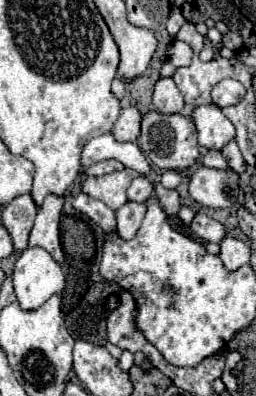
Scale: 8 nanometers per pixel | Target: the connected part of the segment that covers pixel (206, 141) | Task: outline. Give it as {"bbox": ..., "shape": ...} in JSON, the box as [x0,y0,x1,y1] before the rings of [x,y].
{"bbox":[192,106,234,150],"shape":[[[198,106],[192,112],[198,128],[198,144],[212,150],[222,150],[234,136],[234,124],[222,114],[218,106]]]}

